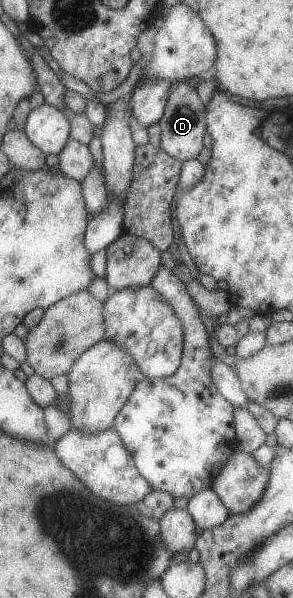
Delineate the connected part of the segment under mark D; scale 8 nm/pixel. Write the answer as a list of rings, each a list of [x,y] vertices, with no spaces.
[[[185,81],[172,82],[168,90],[167,102],[158,120],[160,130],[159,148],[180,163],[189,159],[196,159],[201,152],[201,139],[206,132],[205,106],[201,104],[194,87]]]

